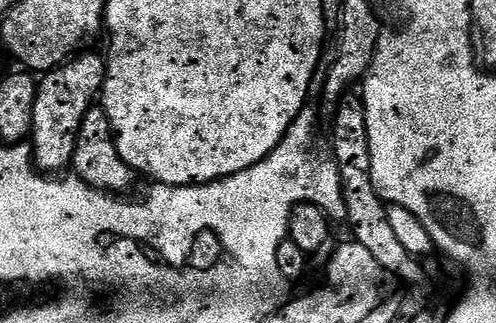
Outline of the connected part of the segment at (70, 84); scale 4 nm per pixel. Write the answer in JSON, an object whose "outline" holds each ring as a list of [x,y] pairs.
{"outline":[[[87,54],[72,58],[54,71],[46,72],[38,80],[39,92],[33,105],[29,146],[33,152],[33,162],[40,172],[63,173],[59,171],[65,170],[66,167],[68,170],[72,166],[81,121],[100,98],[103,78],[107,76],[107,64],[102,54]]]}

